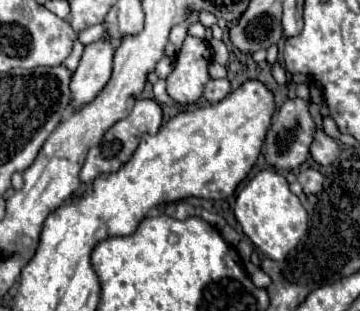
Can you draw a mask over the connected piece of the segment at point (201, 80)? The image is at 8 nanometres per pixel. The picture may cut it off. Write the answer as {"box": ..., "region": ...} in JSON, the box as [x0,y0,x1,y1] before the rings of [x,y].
{"box":[166,37,212,105],"region":[[[186,37],[182,49],[176,55],[174,71],[166,79],[168,95],[180,103],[190,105],[202,97],[202,87],[208,83],[208,63],[212,61],[212,51],[204,39]]]}

